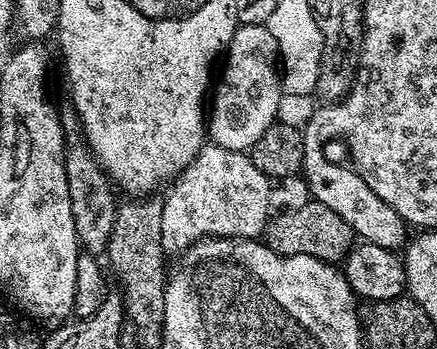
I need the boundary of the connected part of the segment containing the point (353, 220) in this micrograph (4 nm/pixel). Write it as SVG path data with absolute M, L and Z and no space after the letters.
M318 153L316 157L308 158L308 170L302 176L312 191L311 199L322 202L322 206L330 206L330 210L334 210L338 218L345 219L361 241L393 250L405 247L406 225L403 218L396 213L394 206L386 206L386 202L382 202L382 198L378 198L378 194L374 194L374 190L366 186L366 182L357 174L355 167L326 162L323 154Z

